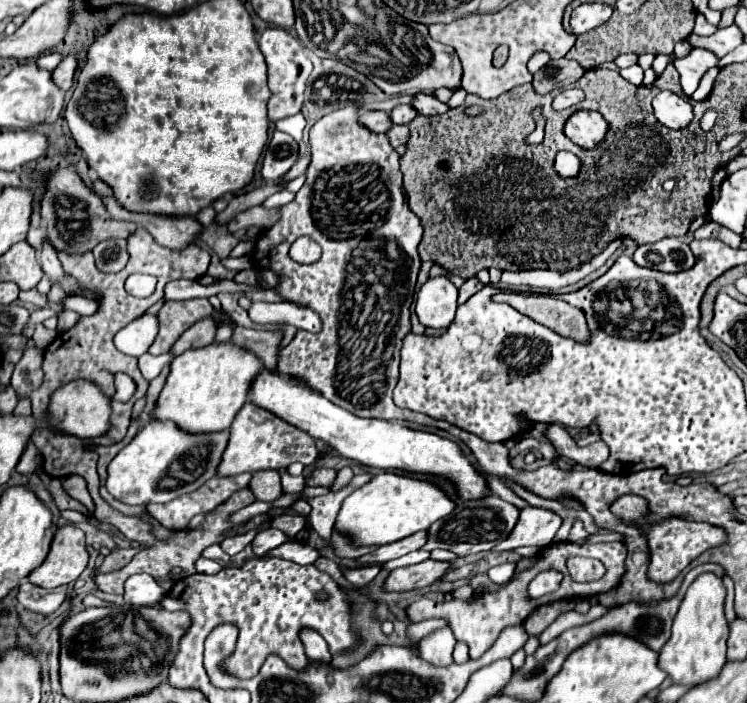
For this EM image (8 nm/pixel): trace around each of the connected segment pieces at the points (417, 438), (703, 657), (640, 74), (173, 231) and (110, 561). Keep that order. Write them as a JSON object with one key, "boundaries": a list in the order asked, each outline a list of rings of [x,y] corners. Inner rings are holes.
{"boundaries":[[[[262,369],[260,375],[256,375],[256,381],[252,381],[248,399],[254,405],[284,419],[286,423],[310,433],[310,437],[322,439],[330,449],[334,449],[342,457],[356,459],[366,467],[376,467],[384,471],[400,469],[404,473],[444,477],[454,485],[462,501],[482,499],[490,495],[486,477],[474,467],[472,459],[460,449],[458,443],[438,437],[434,433],[408,429],[400,423],[382,421],[382,419],[362,419],[330,403],[328,399],[322,397],[322,393],[316,393],[316,389],[310,389],[304,381],[296,377]]],[[[702,573],[688,587],[682,605],[674,617],[672,635],[660,649],[660,669],[668,673],[674,685],[704,685],[716,679],[726,665],[726,639],[728,621],[724,617],[724,597],[726,589],[722,579],[714,573]]],[[[632,65],[632,67],[626,67],[626,69],[620,69],[620,75],[622,75],[626,81],[630,81],[630,83],[640,85],[642,79],[644,79],[644,69],[642,69],[640,65]]],[[[102,197],[102,201],[114,219],[140,223],[160,245],[170,249],[186,247],[188,243],[194,241],[194,235],[202,231],[202,225],[194,217],[162,217],[150,213],[128,213],[128,209],[122,209],[122,205],[114,201],[114,197]]],[[[141,545],[131,548],[121,548],[120,546],[116,546],[116,548],[105,557],[98,571],[101,573],[109,573],[116,571],[116,569],[121,569],[126,566],[131,561],[132,557],[139,553],[143,548],[144,547]]]]}

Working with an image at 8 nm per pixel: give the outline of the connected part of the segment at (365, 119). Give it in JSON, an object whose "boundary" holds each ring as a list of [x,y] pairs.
{"boundary":[[[364,111],[360,115],[360,123],[376,133],[386,133],[392,127],[392,119],[386,115],[386,111]]]}

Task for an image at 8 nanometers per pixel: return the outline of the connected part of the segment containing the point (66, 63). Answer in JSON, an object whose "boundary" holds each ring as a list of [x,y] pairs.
{"boundary":[[[66,55],[62,59],[62,63],[52,71],[52,81],[62,89],[68,91],[72,87],[70,79],[74,77],[74,69],[76,69],[76,55]]]}

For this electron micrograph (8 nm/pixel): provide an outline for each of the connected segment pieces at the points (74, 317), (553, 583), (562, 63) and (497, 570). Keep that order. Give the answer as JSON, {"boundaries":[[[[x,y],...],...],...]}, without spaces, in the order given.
{"boundaries":[[[[62,311],[58,315],[58,331],[70,329],[76,321],[78,321],[78,313],[74,313],[74,311]]],[[[556,569],[542,571],[528,586],[528,596],[538,598],[550,594],[559,588],[561,581],[562,573],[558,573]]],[[[558,59],[558,61],[550,61],[546,67],[542,67],[540,71],[536,71],[534,75],[534,89],[538,93],[550,93],[556,87],[566,87],[570,83],[576,83],[580,77],[584,75],[582,65],[578,65],[578,61],[572,59]]],[[[504,563],[504,565],[492,567],[492,569],[488,571],[488,577],[490,577],[494,583],[506,583],[506,581],[512,577],[514,567],[516,567],[514,563]]]]}

